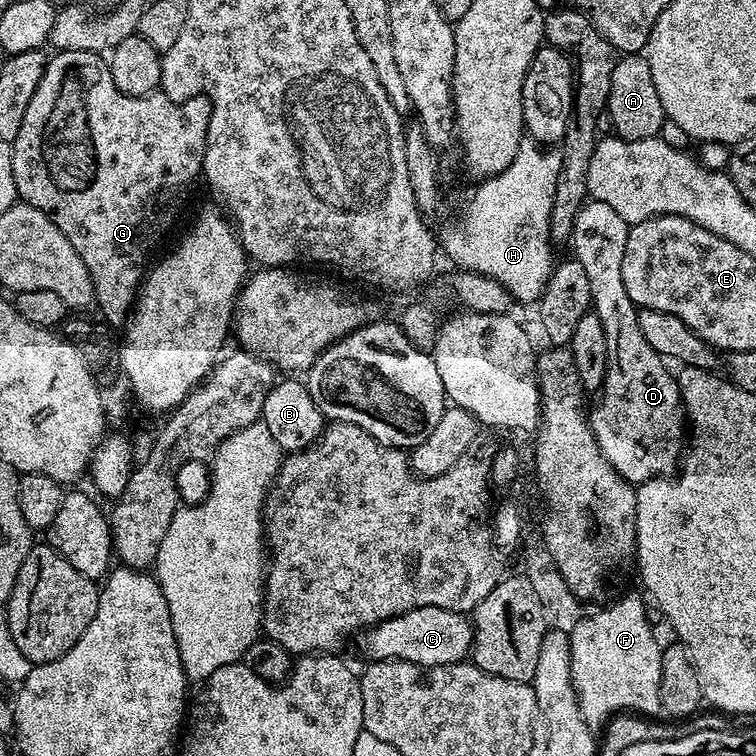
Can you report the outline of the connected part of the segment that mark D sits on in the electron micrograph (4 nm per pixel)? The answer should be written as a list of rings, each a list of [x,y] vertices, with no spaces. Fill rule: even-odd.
[[[623,279],[620,280],[622,293],[622,310],[612,308],[612,316],[608,316],[608,324],[604,327],[606,334],[606,350],[608,351],[608,369],[604,379],[604,387],[598,393],[596,405],[591,405],[588,420],[592,423],[592,433],[602,450],[602,454],[618,470],[622,478],[639,486],[646,480],[655,480],[657,476],[667,476],[677,471],[686,448],[684,428],[686,429],[686,413],[680,399],[680,381],[675,375],[668,373],[669,365],[665,357],[659,356],[642,338],[636,326],[637,309],[626,292]]]

